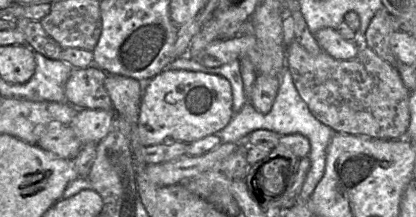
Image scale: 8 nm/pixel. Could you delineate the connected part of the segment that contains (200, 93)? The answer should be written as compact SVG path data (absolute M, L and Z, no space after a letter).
M165 68L144 83L139 120L140 146L179 141L191 143L216 134L233 117L230 82L216 74Z

